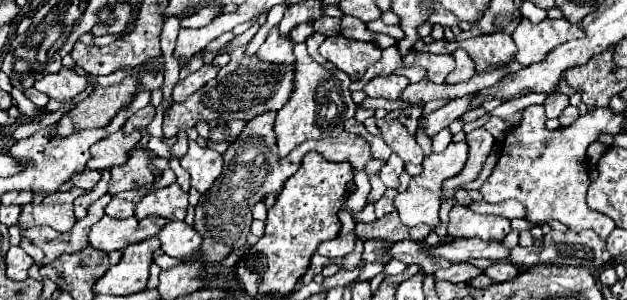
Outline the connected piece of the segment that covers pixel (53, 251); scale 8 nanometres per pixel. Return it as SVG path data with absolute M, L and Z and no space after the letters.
M110 194L102 196L100 200L96 200L90 208L88 208L88 214L78 220L72 230L68 232L56 232L54 228L48 228L48 226L38 226L38 228L28 228L24 230L22 234L34 244L38 246L42 252L44 252L44 260L42 260L42 266L50 264L54 258L62 256L62 254L74 254L74 252L82 252L88 242L88 230L92 224L96 224L102 216L104 216L104 206L108 206L108 202L112 200Z

